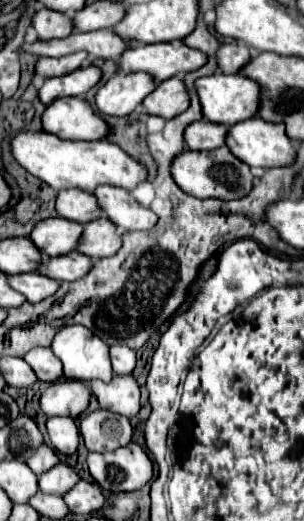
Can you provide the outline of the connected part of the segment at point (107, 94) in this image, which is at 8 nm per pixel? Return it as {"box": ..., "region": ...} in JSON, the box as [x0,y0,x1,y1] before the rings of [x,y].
{"box":[97,72,157,116],"region":[[[119,72],[97,92],[97,108],[107,116],[127,116],[155,88],[157,84],[153,82],[153,76],[149,76],[147,72]]]}

